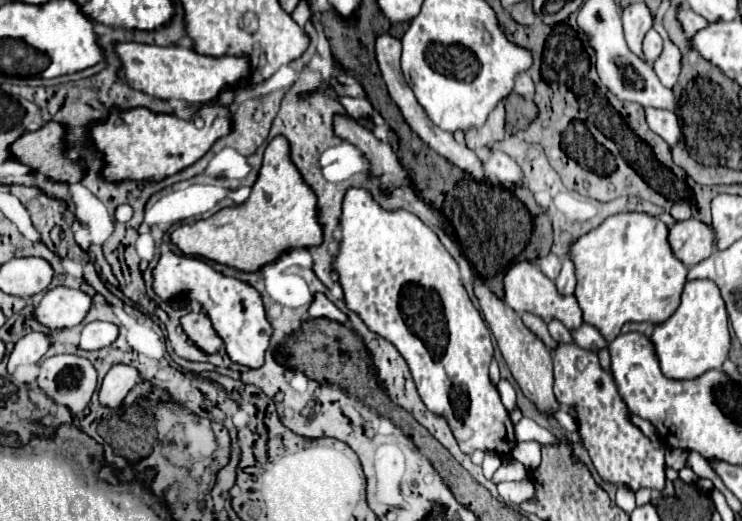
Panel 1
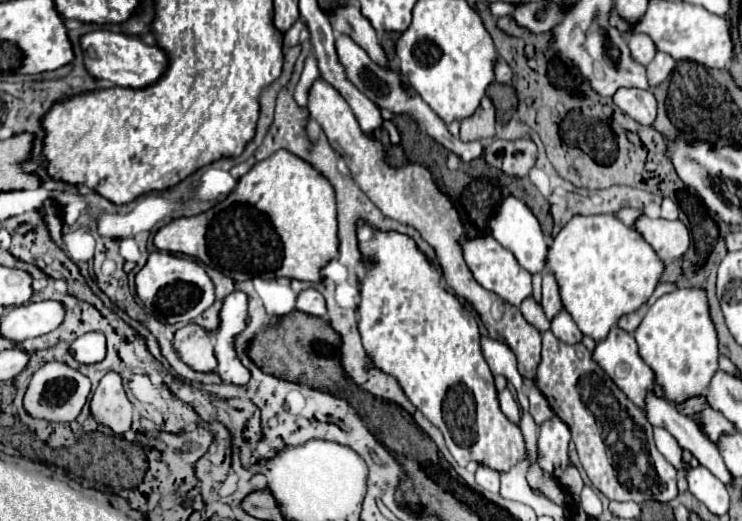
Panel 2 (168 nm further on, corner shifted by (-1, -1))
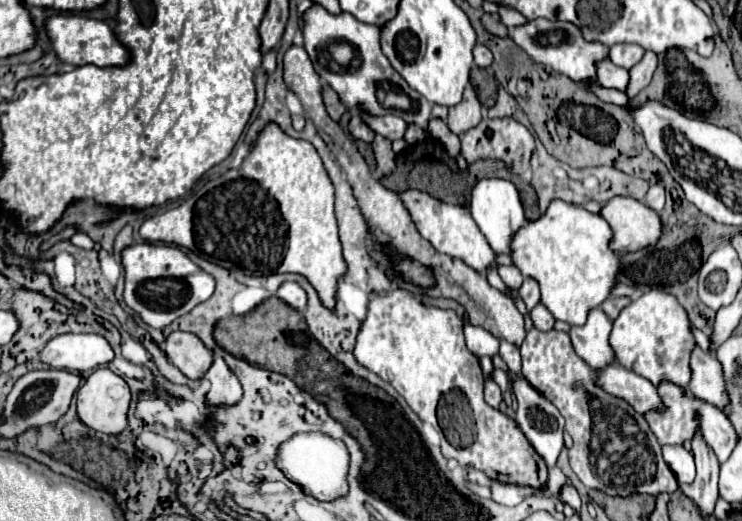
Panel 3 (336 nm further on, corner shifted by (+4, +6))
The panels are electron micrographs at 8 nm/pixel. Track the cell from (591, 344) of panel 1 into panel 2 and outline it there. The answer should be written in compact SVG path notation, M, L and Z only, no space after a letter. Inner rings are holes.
M561 310L553 320L551 320L551 332L567 342L567 344L579 344L583 340L583 332L577 328L577 324L573 324L573 318L569 316L569 312Z

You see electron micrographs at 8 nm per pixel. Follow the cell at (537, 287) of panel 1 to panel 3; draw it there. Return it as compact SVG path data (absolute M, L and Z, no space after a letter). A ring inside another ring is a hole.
M418 189L402 191L402 193L398 193L398 197L404 203L404 207L408 209L408 213L410 213L410 217L412 217L418 233L426 241L430 241L434 249L438 249L440 253L446 253L450 257L456 257L456 259L466 261L466 265L470 265L478 273L486 273L486 267L488 265L494 265L496 267L494 251L488 245L488 241L484 239L484 235L478 231L478 227L472 221L470 211L466 207L446 205L446 203L434 199L432 195L424 193L424 191L418 191Z

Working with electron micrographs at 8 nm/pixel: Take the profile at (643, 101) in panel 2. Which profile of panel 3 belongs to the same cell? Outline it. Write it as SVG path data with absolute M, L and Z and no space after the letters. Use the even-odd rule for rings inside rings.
M604 57L604 61L596 61L596 79L602 87L612 87L612 89L626 91L628 71L612 65L612 61L608 57Z

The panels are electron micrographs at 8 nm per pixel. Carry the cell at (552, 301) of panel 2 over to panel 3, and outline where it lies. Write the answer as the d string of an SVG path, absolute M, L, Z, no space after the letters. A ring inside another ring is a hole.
M526 277L526 279L524 279L522 287L518 289L518 295L520 295L520 299L524 301L526 309L532 309L532 307L536 307L536 305L540 303L540 291L538 291L538 283L536 283L534 279L530 279L530 277Z

